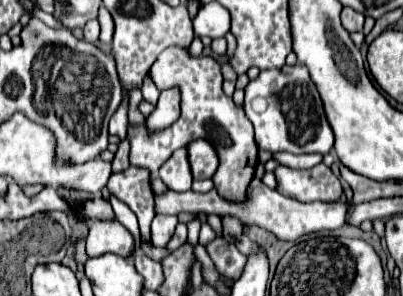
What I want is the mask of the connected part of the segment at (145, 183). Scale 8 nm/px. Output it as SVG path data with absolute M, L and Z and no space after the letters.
M129 166L127 170L113 174L107 188L125 202L139 218L141 238L149 240L149 226L155 216L155 192L151 188L151 172L147 168Z

